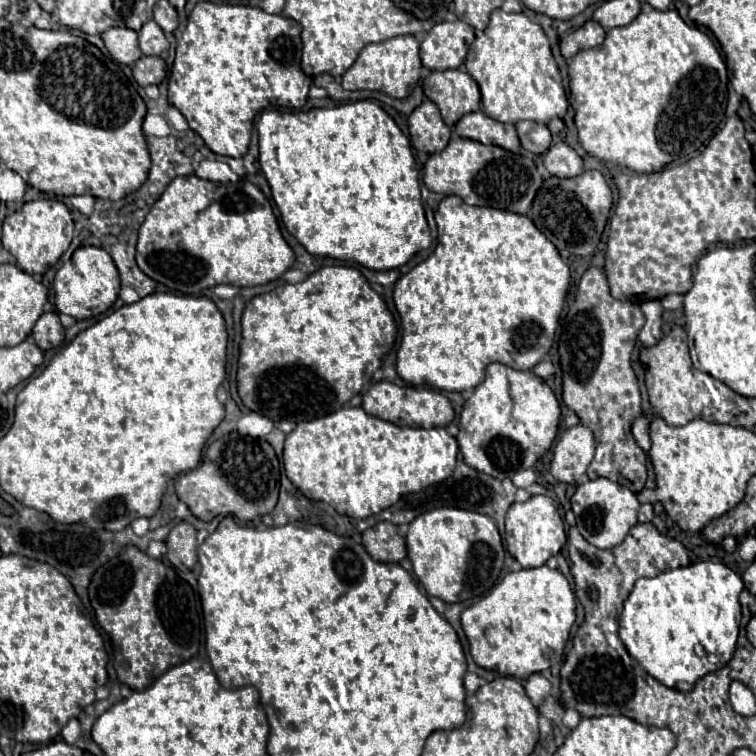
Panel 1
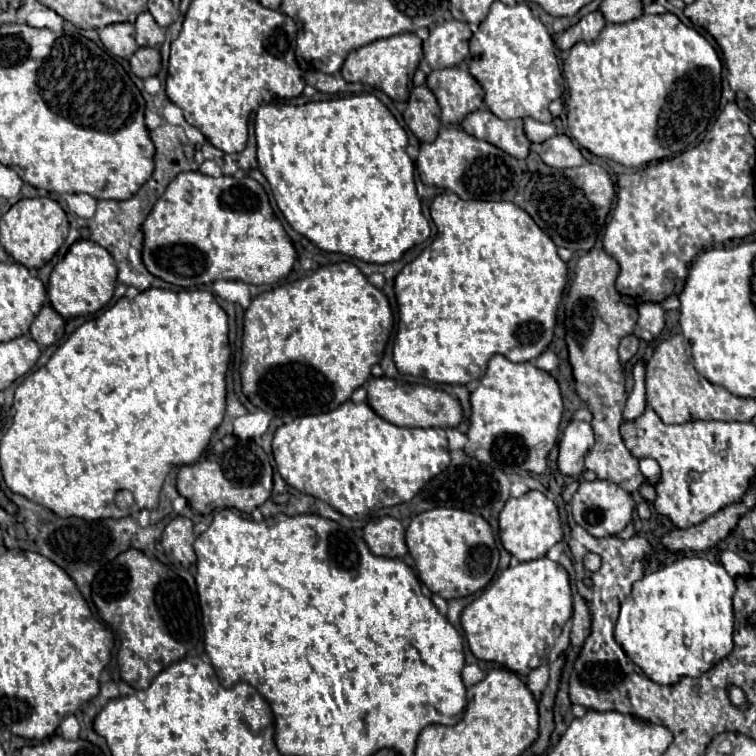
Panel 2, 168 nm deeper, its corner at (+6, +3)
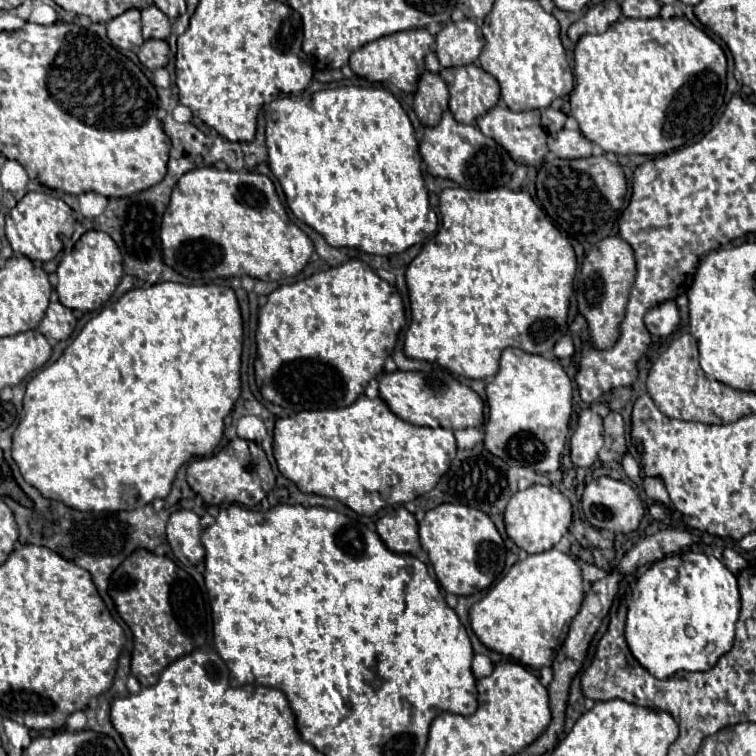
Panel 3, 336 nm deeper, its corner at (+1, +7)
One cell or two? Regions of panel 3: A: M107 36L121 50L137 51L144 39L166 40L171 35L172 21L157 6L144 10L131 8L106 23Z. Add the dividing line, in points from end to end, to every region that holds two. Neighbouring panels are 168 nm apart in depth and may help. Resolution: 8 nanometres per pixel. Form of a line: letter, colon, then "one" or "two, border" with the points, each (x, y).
A: two, border (140, 10), (141, 35), (144, 38)

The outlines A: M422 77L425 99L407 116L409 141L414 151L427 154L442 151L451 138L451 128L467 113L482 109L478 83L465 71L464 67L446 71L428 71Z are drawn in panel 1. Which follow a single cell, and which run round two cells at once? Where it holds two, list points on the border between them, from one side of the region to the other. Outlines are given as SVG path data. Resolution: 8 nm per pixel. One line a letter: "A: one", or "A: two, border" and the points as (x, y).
A: two, border (425, 98), (429, 98), (436, 105), (441, 118), (451, 127)

